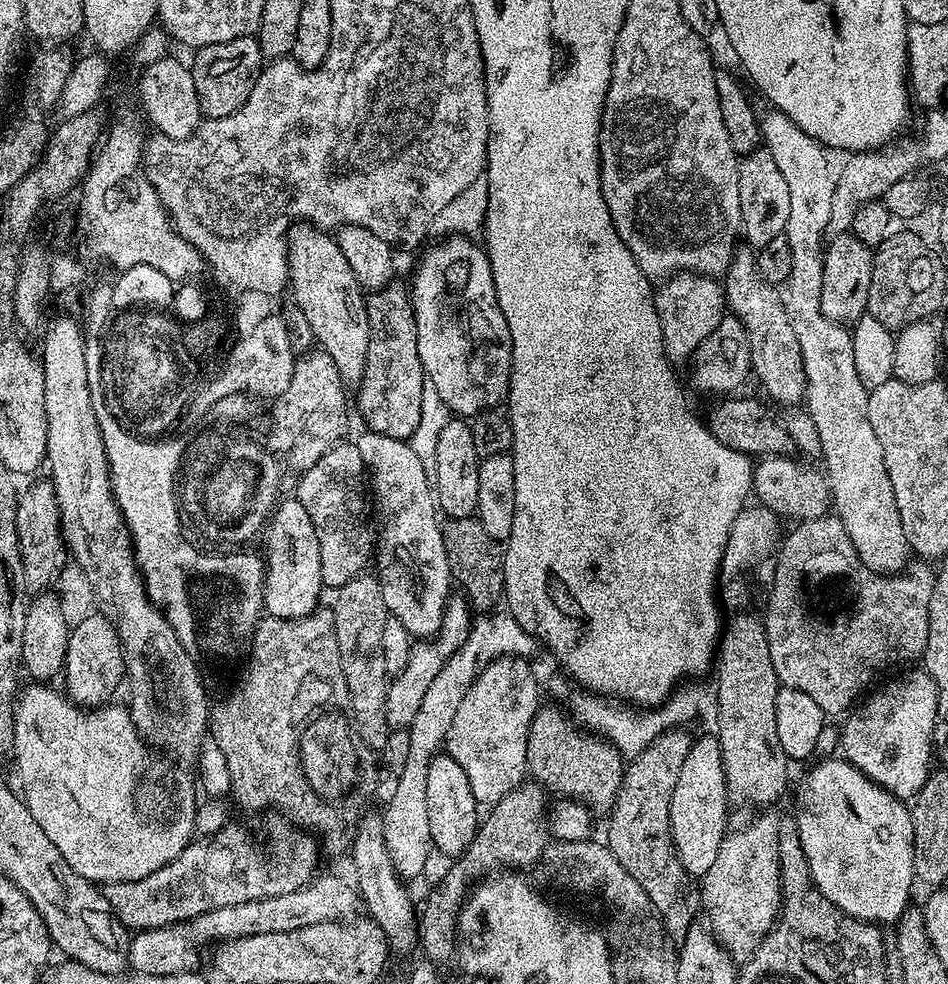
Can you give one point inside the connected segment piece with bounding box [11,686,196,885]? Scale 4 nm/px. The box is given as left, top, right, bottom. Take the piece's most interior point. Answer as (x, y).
(78, 767)

